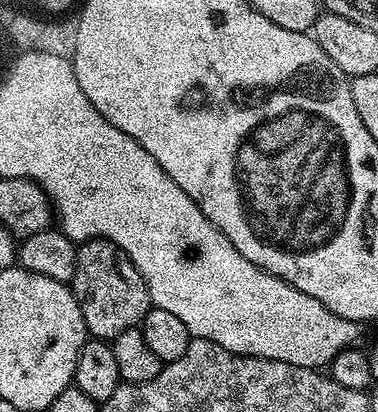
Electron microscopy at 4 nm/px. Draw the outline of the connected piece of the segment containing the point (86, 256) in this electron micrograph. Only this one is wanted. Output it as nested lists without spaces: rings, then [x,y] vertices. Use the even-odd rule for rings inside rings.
[[[87,240],[78,247],[73,297],[79,302],[85,331],[94,340],[111,342],[123,330],[136,328],[149,313],[149,291],[131,258],[110,240]]]

